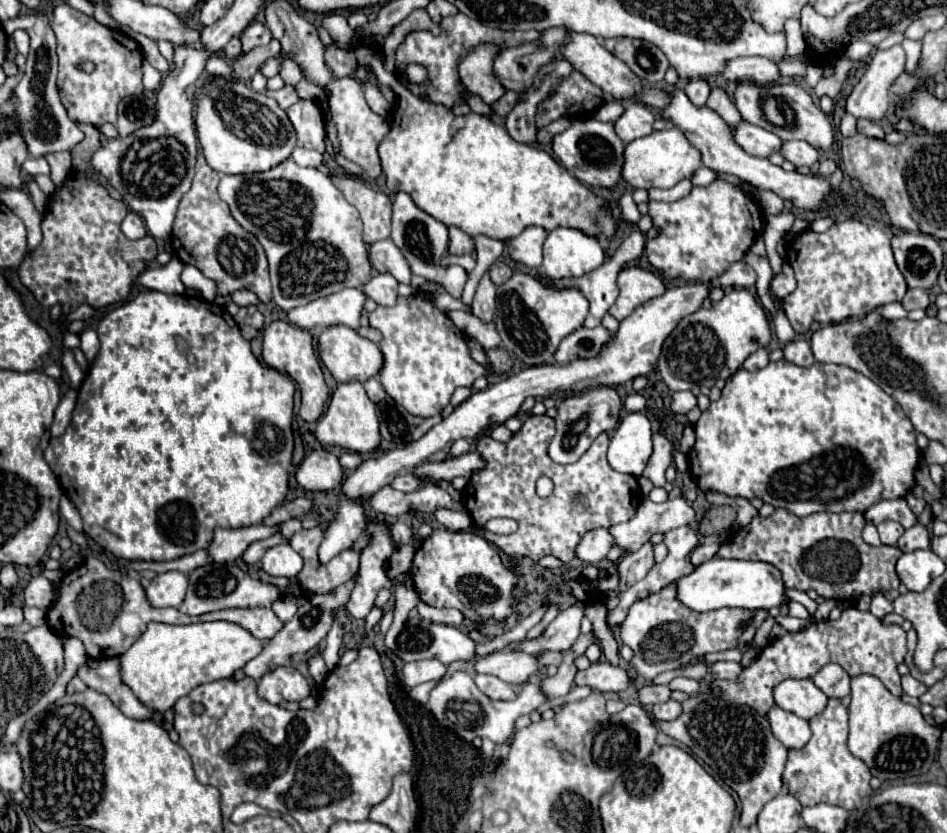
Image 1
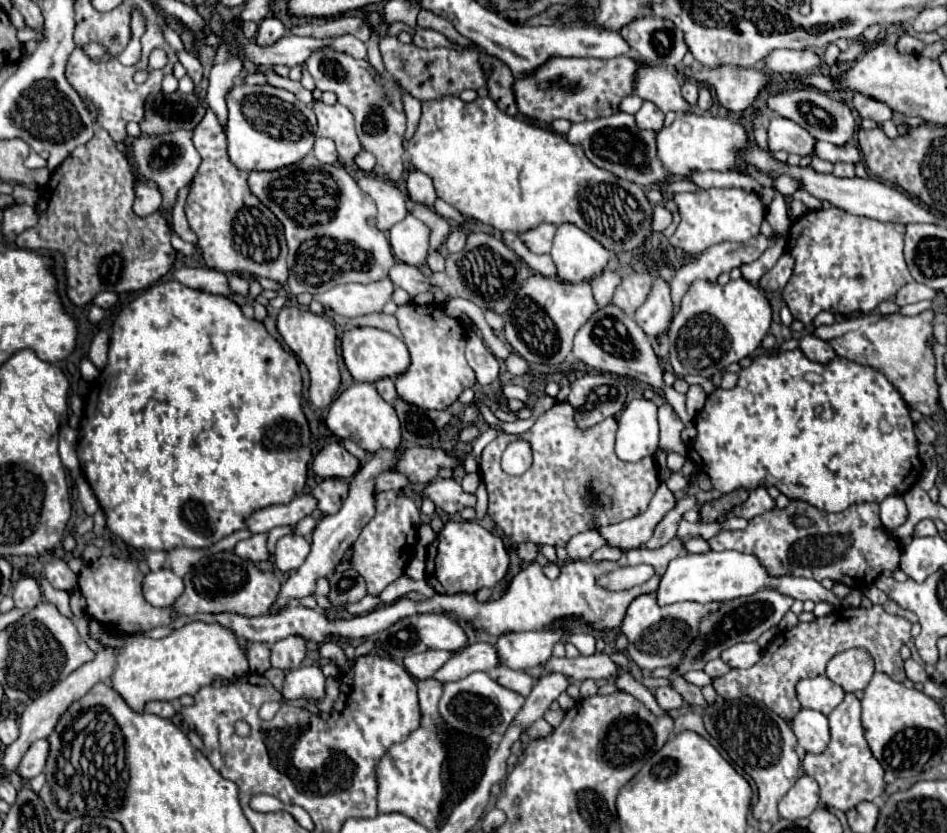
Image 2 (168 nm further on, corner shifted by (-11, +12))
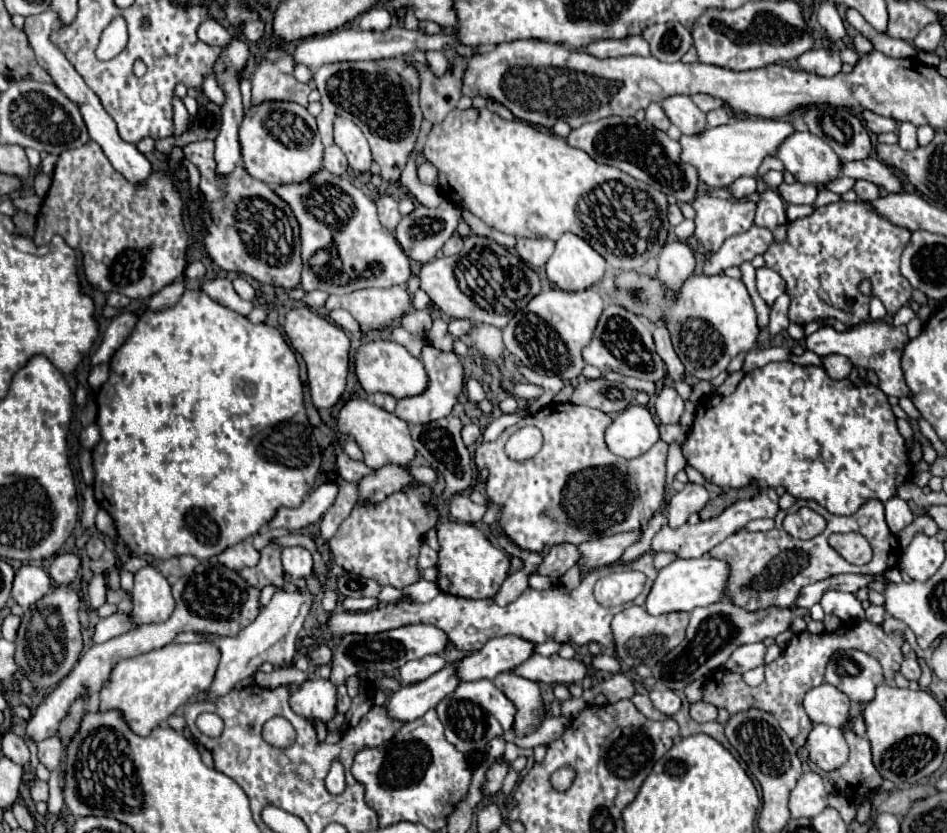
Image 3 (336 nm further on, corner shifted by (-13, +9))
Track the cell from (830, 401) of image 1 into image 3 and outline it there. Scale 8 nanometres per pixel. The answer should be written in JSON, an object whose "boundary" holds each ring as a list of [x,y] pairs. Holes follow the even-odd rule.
{"boundary":[[[768,363],[760,369],[754,369],[750,373],[744,375],[744,379],[740,381],[738,389],[728,395],[728,397],[722,397],[722,395],[712,395],[708,401],[700,403],[696,407],[696,417],[694,417],[694,423],[688,431],[688,437],[682,445],[682,453],[688,461],[688,465],[692,465],[698,473],[704,475],[706,481],[714,483],[714,485],[720,485],[724,489],[728,487],[734,487],[734,489],[740,489],[740,487],[746,487],[750,483],[756,483],[758,487],[786,487],[786,491],[798,499],[814,499],[818,501],[822,507],[826,507],[830,513],[834,515],[852,515],[856,513],[870,497],[874,499],[880,499],[882,503],[886,503],[890,497],[894,497],[896,493],[896,487],[900,487],[902,483],[906,483],[906,477],[910,479],[912,477],[912,465],[910,465],[910,459],[908,459],[908,453],[906,453],[906,447],[904,447],[904,439],[902,435],[898,433],[896,429],[896,417],[890,409],[890,403],[886,399],[886,395],[882,393],[882,389],[862,381],[860,387],[854,387],[850,383],[850,379],[846,381],[834,381],[826,375],[824,369],[820,367],[802,367],[802,365],[796,365],[796,363]],[[794,381],[804,381],[804,391],[796,397],[792,397],[790,393],[790,387]]]}

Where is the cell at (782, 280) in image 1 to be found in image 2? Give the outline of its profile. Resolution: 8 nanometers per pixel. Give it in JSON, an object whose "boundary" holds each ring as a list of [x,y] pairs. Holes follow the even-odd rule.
{"boundary":[[[786,252],[778,258],[776,266],[762,276],[760,280],[760,288],[764,288],[766,292],[774,292],[774,290],[782,290],[786,286],[786,282],[790,280],[792,276],[792,270],[794,270],[794,258]]]}

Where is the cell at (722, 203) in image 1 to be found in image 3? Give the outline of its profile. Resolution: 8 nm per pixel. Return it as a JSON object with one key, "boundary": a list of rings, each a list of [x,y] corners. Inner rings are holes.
{"boundary":[[[698,195],[692,207],[696,209],[694,235],[708,251],[718,251],[728,237],[750,229],[756,211],[756,203],[730,203],[712,195]]]}

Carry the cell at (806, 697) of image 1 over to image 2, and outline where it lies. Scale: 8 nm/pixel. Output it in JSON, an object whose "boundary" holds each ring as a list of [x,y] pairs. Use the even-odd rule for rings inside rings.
{"boundary":[[[828,676],[804,678],[796,684],[796,694],[802,708],[830,714],[844,698],[844,690],[836,686]]]}

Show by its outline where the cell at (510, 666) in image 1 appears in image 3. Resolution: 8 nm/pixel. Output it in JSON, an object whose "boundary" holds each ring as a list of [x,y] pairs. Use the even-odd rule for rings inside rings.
{"boundary":[[[450,663],[442,671],[430,675],[428,679],[414,685],[406,685],[392,693],[390,701],[386,703],[388,717],[396,721],[414,721],[422,717],[428,709],[434,709],[460,683],[454,681],[454,677],[450,677],[450,669],[454,669],[454,665],[456,663]]]}

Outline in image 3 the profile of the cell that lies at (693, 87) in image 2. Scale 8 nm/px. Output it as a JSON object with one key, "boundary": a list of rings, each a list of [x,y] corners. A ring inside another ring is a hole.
{"boundary":[[[694,95],[692,97],[692,101],[704,111],[704,113],[708,113],[708,111],[712,111],[712,109],[722,109],[722,107],[726,107],[726,103],[722,101],[722,99],[718,99],[718,97],[712,97],[712,95]]]}

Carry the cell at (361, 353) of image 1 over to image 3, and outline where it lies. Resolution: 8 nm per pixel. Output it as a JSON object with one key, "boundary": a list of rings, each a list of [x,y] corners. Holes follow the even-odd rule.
{"boundary":[[[370,341],[356,351],[356,375],[366,393],[388,393],[396,399],[414,397],[428,389],[428,375],[420,359],[394,341]]]}

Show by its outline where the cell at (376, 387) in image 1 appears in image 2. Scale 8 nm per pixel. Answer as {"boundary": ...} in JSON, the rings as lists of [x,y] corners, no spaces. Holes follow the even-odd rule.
{"boundary":[[[380,378],[374,384],[376,384],[376,390],[380,390],[380,396],[386,402],[392,402],[396,398],[396,388],[394,388],[394,380],[392,378]]]}

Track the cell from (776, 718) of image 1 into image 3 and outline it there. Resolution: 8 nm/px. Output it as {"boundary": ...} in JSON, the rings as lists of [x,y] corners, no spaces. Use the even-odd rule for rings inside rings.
{"boundary":[[[814,725],[808,735],[806,747],[810,753],[810,761],[824,773],[834,771],[848,761],[848,743],[842,735],[842,729]]]}

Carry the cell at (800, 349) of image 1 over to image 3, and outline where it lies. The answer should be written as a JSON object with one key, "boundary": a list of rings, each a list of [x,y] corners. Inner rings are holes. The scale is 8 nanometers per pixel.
{"boundary":[[[830,355],[830,357],[824,357],[824,369],[826,373],[832,377],[832,379],[846,379],[850,373],[852,373],[852,363],[842,357],[842,355]]]}

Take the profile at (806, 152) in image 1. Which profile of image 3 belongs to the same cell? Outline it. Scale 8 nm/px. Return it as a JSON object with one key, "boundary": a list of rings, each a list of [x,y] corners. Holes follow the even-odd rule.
{"boundary":[[[868,157],[866,161],[852,161],[852,163],[844,163],[844,175],[854,177],[854,179],[866,179],[878,187],[884,187],[888,193],[902,193],[906,191],[900,177],[888,167],[884,165],[880,159]]]}

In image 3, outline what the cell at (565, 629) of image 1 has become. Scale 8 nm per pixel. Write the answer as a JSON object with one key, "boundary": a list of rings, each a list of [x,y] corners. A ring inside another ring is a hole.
{"boundary":[[[496,637],[490,639],[480,651],[466,655],[464,659],[458,661],[456,665],[456,677],[460,681],[478,681],[478,679],[494,679],[498,673],[504,671],[512,671],[516,665],[520,665],[522,661],[526,661],[534,651],[534,645],[530,645],[530,641],[522,641],[520,637]]]}

